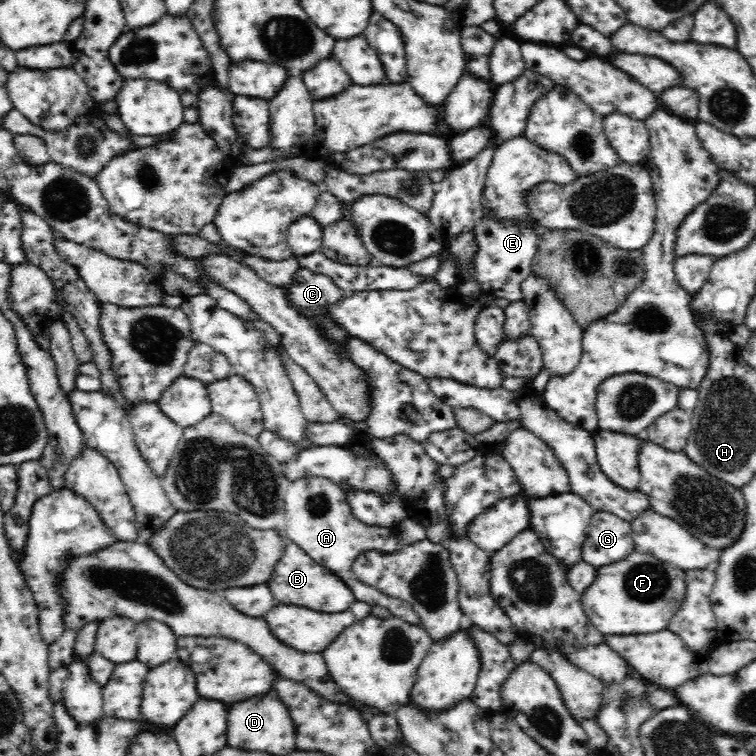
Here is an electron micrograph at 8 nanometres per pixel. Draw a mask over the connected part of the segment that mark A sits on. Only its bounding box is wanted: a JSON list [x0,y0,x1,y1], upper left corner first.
[285,477,420,625]

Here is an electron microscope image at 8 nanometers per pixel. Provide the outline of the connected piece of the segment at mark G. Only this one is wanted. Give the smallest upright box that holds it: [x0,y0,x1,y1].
[582,511,634,568]

